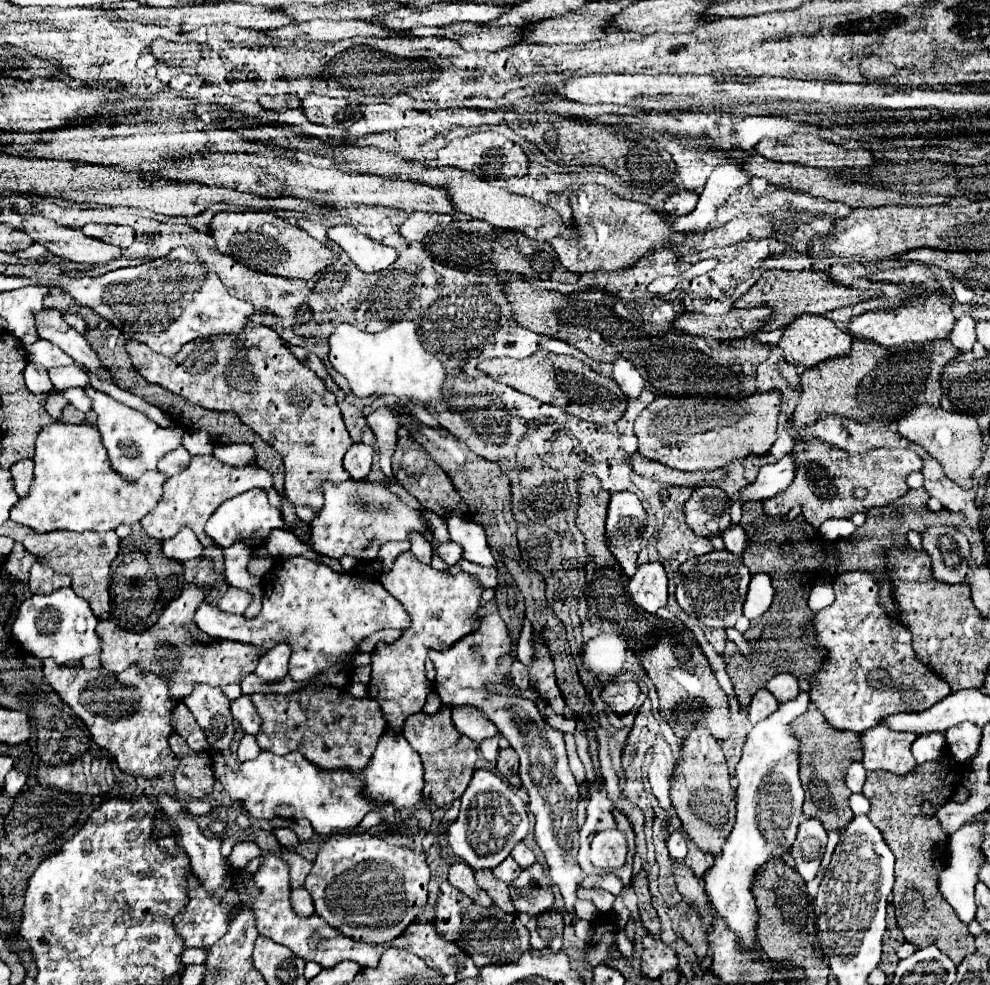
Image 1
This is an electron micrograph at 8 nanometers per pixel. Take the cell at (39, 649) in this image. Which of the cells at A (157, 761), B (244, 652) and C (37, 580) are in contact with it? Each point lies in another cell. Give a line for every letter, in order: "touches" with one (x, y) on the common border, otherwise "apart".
A: touches (60, 664)
B: touches (99, 637)
C: touches (51, 592)

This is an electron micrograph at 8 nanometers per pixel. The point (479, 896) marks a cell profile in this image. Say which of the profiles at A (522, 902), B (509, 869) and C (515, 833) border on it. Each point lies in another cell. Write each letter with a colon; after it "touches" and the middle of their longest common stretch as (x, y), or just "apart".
A: apart
B: apart
C: touches (467, 864)

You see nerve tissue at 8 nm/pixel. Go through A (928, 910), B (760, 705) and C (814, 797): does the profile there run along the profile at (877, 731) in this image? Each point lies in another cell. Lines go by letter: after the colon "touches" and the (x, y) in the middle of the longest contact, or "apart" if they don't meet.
A: touches (893, 772)
B: apart
C: touches (860, 747)

